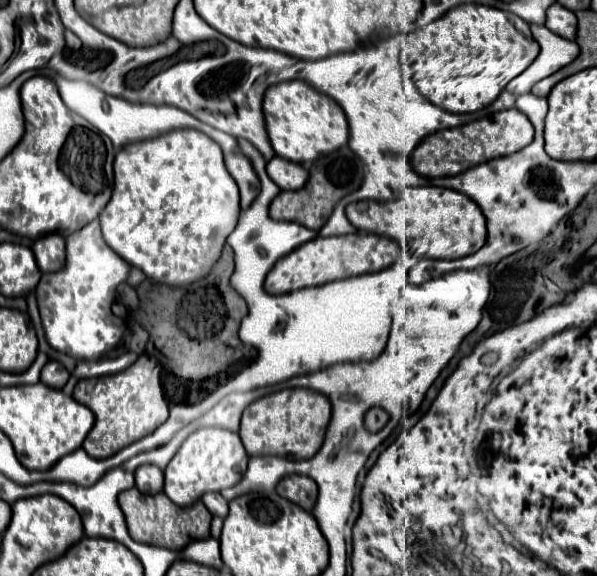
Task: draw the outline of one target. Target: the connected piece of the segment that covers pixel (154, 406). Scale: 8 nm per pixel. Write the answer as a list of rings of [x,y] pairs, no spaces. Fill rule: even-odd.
[[[141,354],[135,364],[113,376],[79,380],[73,398],[95,414],[95,426],[83,442],[85,452],[93,458],[109,458],[141,436],[151,434],[169,418],[169,402],[161,388],[161,364],[149,354]]]

